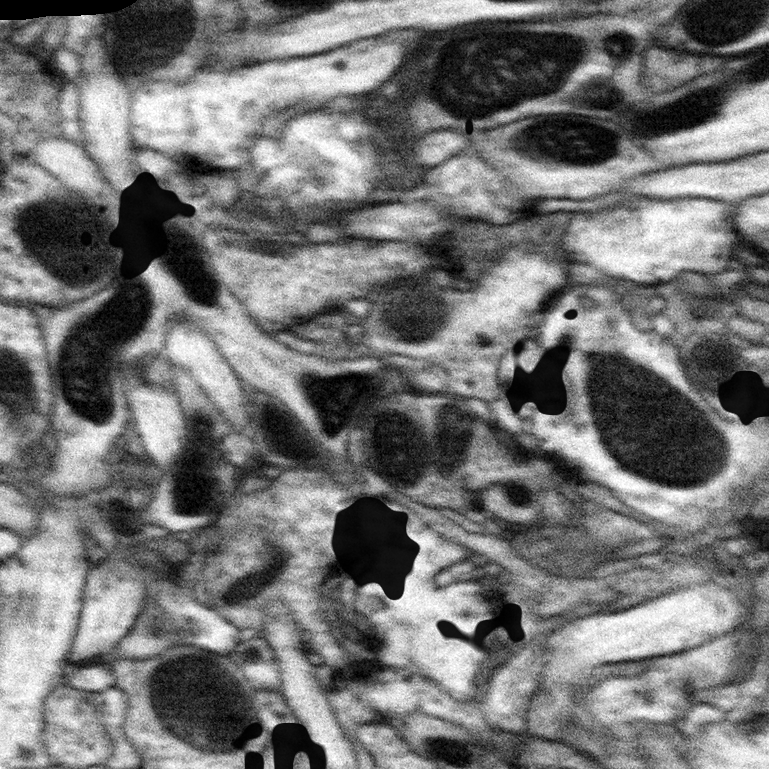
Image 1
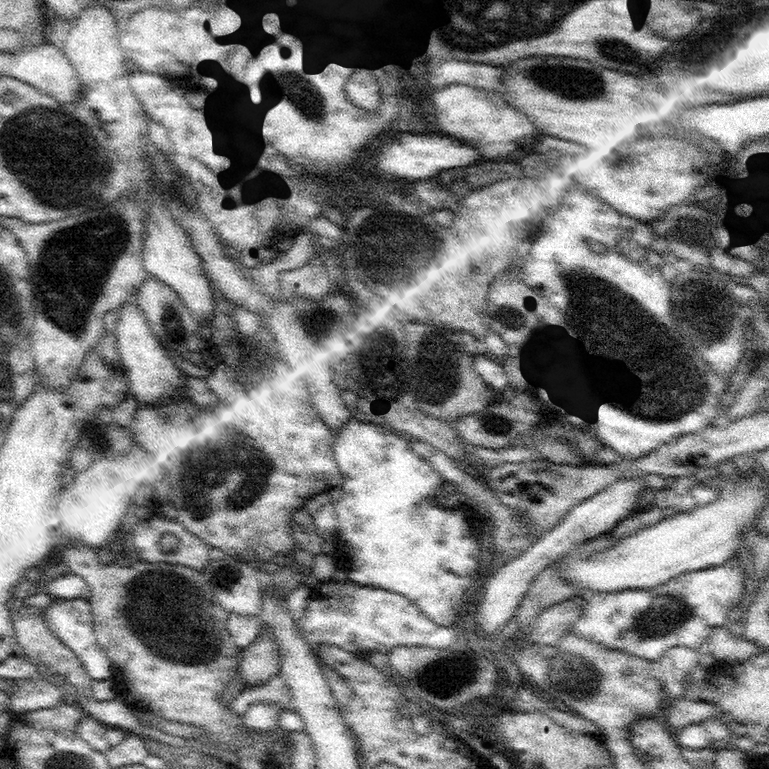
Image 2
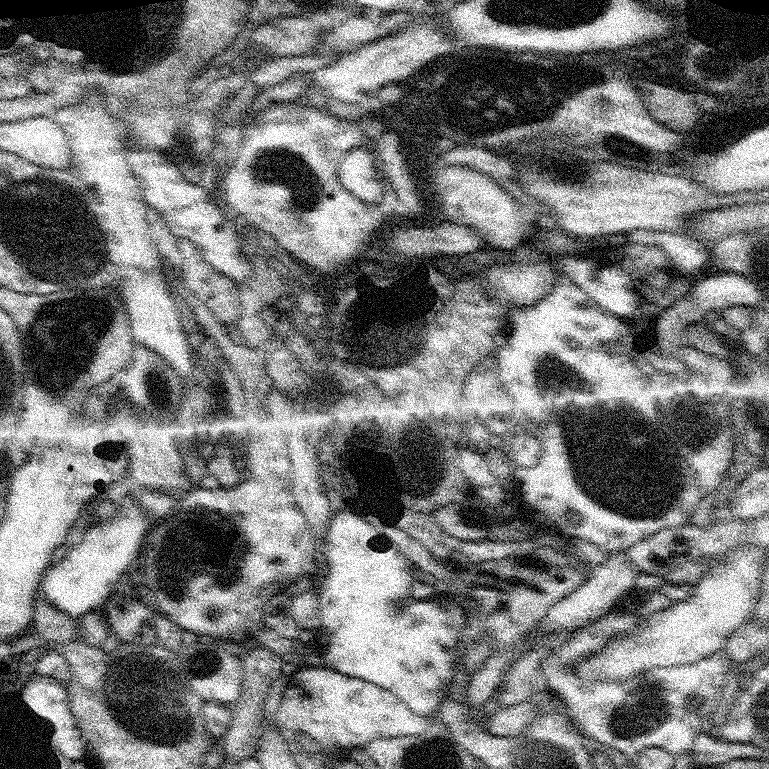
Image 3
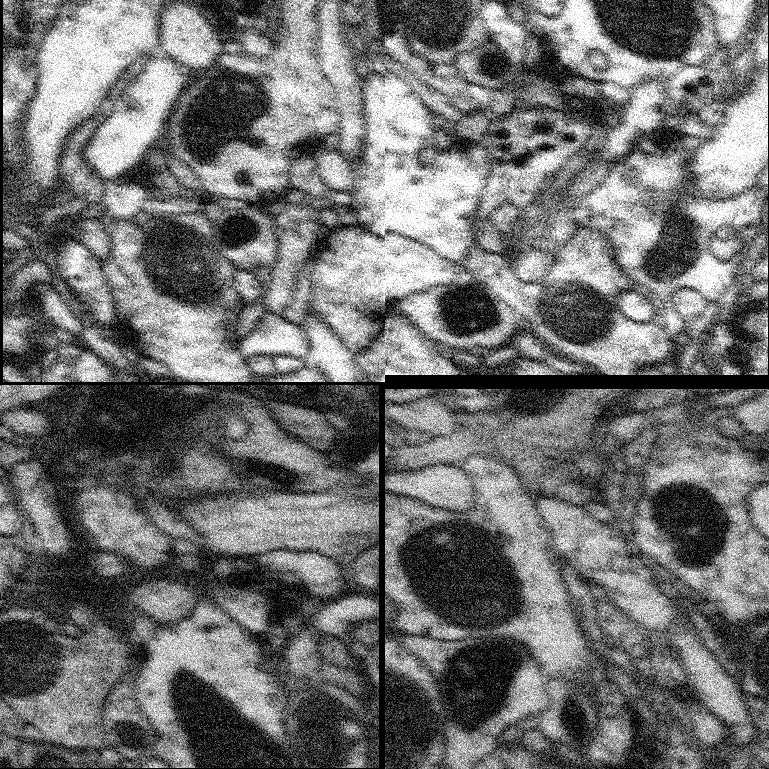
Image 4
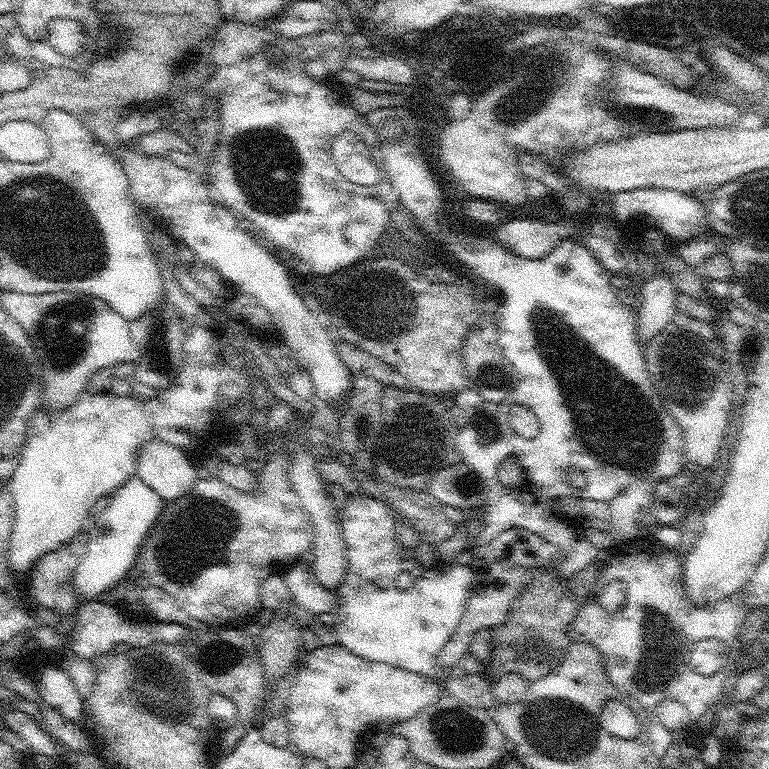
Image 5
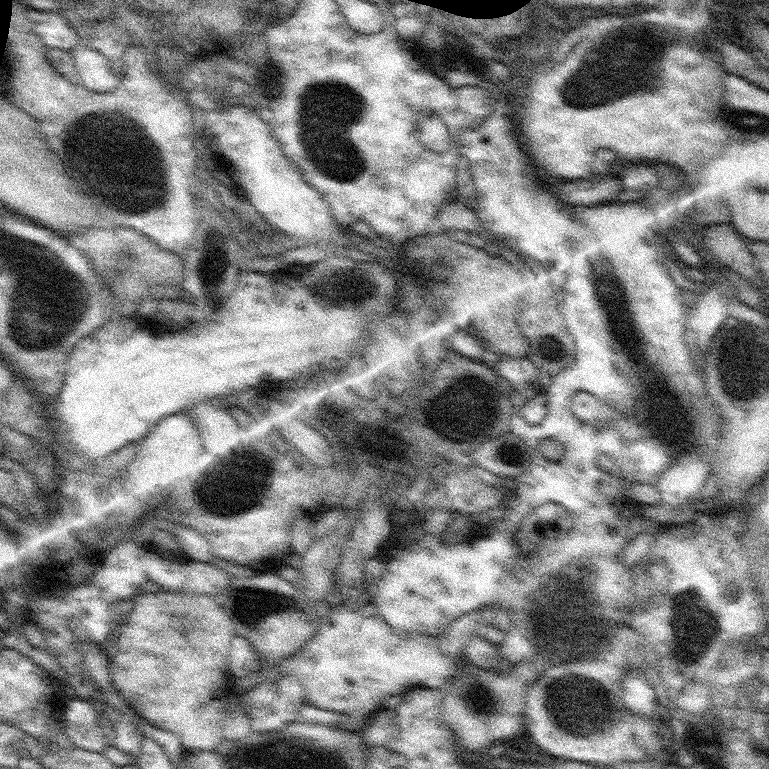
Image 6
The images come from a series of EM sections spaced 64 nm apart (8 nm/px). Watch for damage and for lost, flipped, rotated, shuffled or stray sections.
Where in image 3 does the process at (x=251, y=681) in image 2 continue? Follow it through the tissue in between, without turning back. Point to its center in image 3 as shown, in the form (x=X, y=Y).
(x=263, y=666)

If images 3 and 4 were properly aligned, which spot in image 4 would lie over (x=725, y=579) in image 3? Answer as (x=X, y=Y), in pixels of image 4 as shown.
(x=752, y=120)

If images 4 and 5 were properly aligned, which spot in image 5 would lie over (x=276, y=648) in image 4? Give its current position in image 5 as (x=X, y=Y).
(x=637, y=287)

